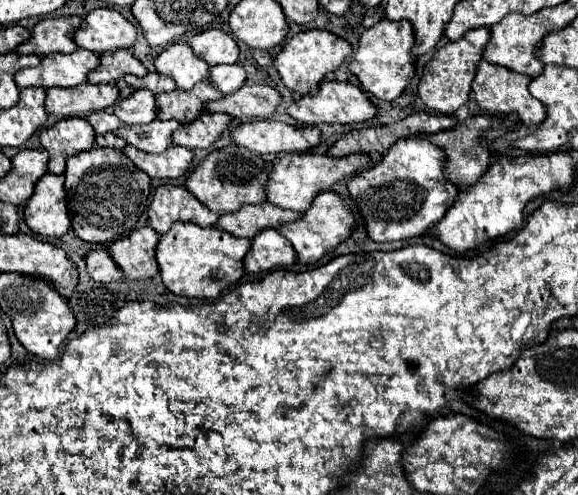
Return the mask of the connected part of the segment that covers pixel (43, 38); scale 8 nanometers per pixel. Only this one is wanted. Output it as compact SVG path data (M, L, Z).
M46 17L36 23L28 41L16 47L18 55L48 55L48 53L72 53L76 43L72 41L74 31L80 27L80 17Z

